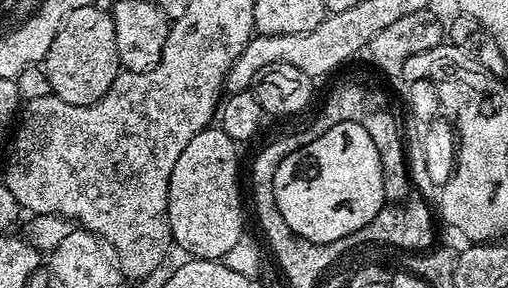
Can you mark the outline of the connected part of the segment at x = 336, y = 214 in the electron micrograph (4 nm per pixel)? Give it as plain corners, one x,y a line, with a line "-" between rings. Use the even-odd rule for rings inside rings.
341,122
312,144
291,149
275,174
276,208
292,233
310,242
328,243
364,228
387,201
380,152
360,124

